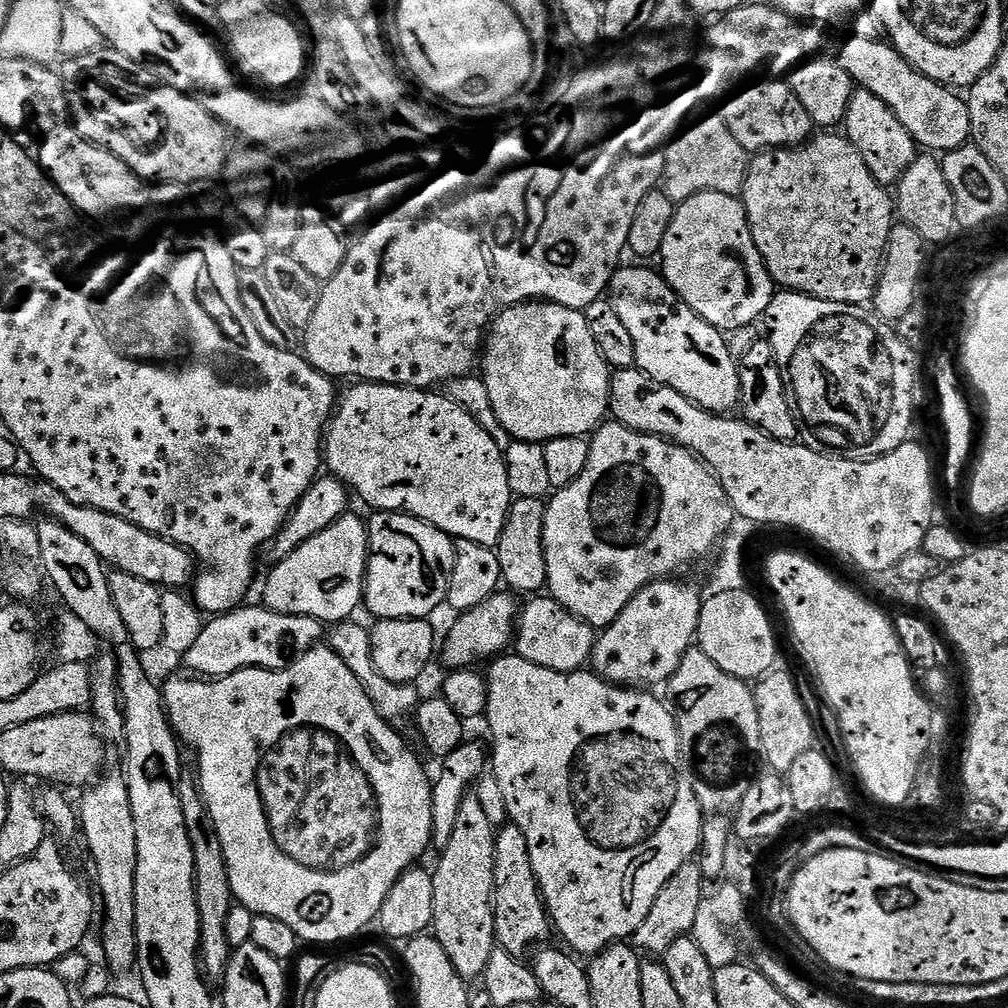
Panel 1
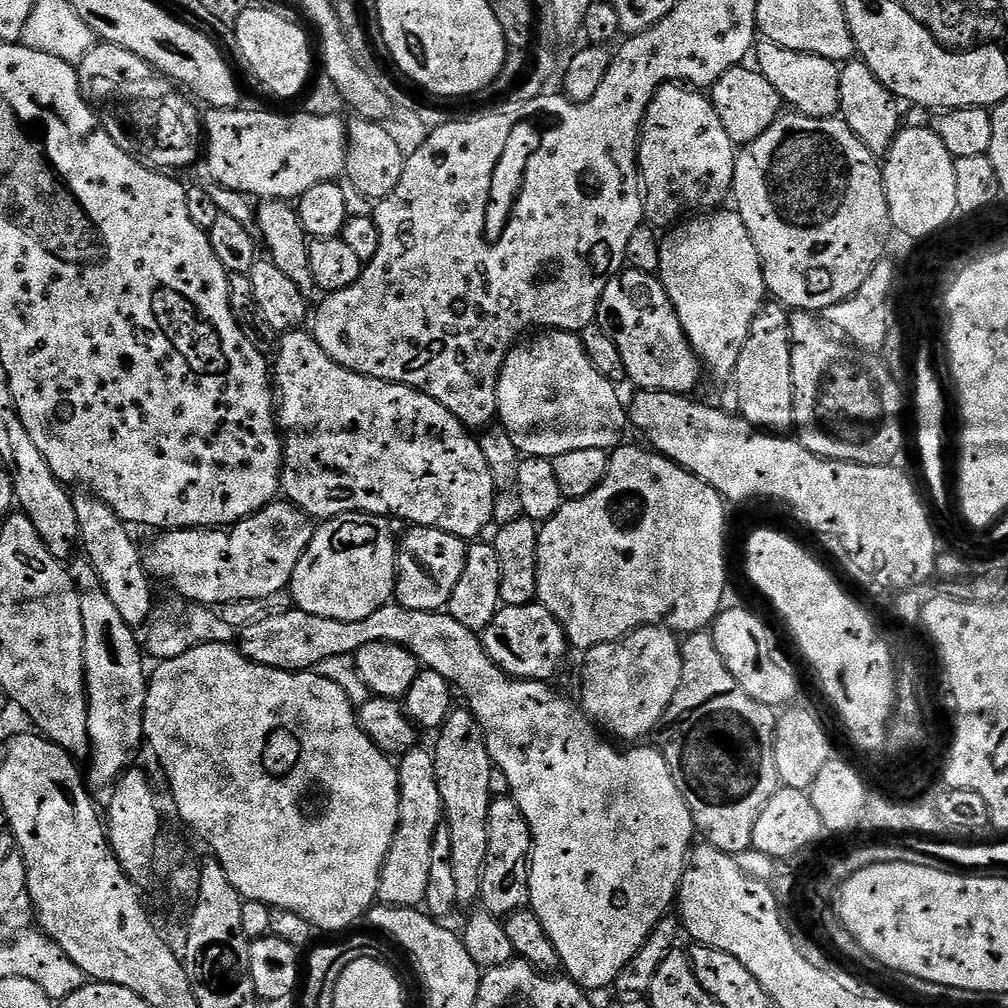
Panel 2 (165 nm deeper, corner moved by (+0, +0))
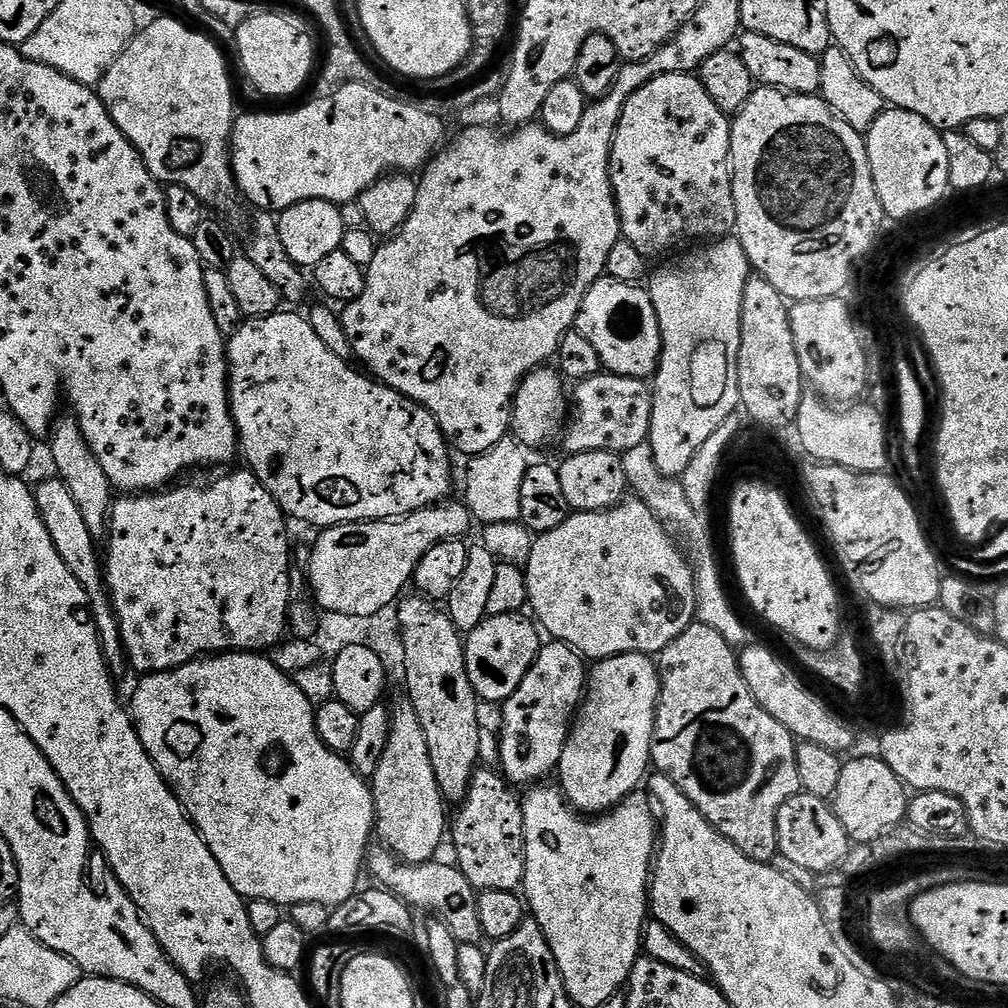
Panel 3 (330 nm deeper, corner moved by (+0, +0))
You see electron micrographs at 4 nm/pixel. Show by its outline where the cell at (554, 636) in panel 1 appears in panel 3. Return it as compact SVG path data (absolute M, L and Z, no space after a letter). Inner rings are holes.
M524 614L487 615L473 632L467 633L464 640L466 674L470 678L470 686L485 705L503 705L512 697L514 690L522 686L522 678L526 678L540 653L540 636L541 629Z

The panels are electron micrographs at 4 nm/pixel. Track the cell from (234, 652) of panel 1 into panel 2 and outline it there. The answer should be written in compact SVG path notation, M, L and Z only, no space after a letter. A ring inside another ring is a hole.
M389 602L383 604L378 610L374 610L374 614L370 614L370 618L362 618L362 622L338 622L334 618L318 618L314 614L306 614L299 610L291 611L276 612L273 616L264 616L261 620L246 625L241 632L239 629L238 647L242 655L251 660L253 664L270 666L274 670L310 672L316 670L319 664L328 658L338 655L355 657L356 652L362 650L362 646L370 646L370 642L390 642L391 644L400 644L406 650L410 650L410 654L414 654L424 668L434 670L434 674L442 674L442 678L446 678L453 689L459 692L459 695L460 692L464 695L464 700L468 703L465 704L467 711L472 713L478 726L482 726L482 734L486 738L486 746L494 768L506 774L512 800L518 806L518 810L522 810L522 814L530 826L532 858L528 870L528 902L532 913L538 918L538 922L542 922L550 942L554 942L554 950L558 950L560 967L566 973L567 979L577 984L581 990L589 990L588 988L611 989L615 985L622 966L626 966L626 962L630 962L630 958L634 958L634 954L638 954L638 950L642 950L642 946L648 940L648 935L656 929L658 922L663 920L671 909L668 907L671 904L673 907L680 891L680 880L684 876L686 861L694 844L692 836L697 835L696 824L692 820L692 815L682 798L682 794L678 794L678 786L670 774L670 766L666 766L666 758L663 754L655 747L640 748L644 746L632 746L629 747L632 748L629 752L619 752L615 748L617 745L611 739L601 735L597 725L584 715L581 705L575 699L572 699L573 701L567 700L562 693L555 692L551 688L553 686L551 683L543 680L516 680L513 676L506 675L492 661L490 654L486 654L483 639L466 626L462 626L462 622L458 622L448 615L447 611L410 610L403 608L398 603Z

